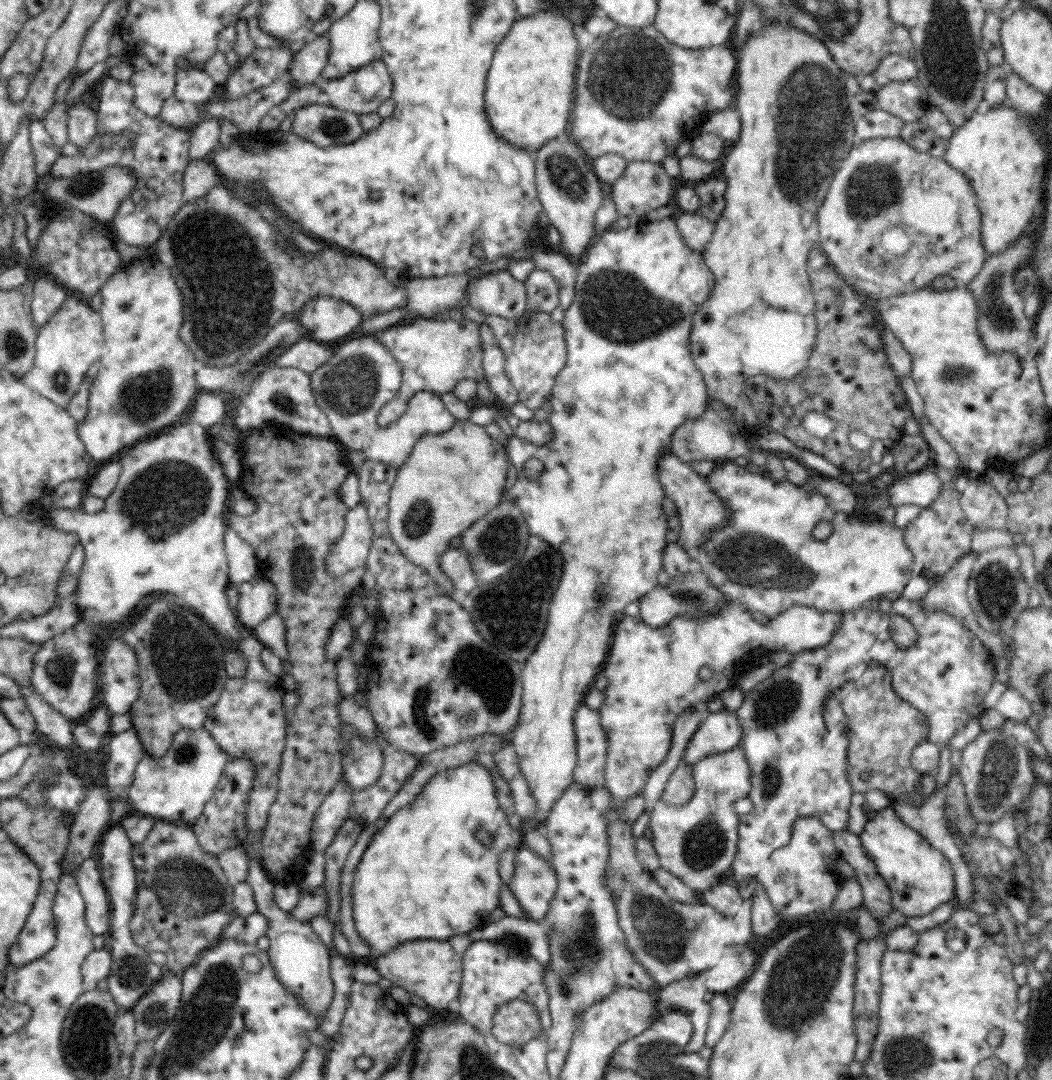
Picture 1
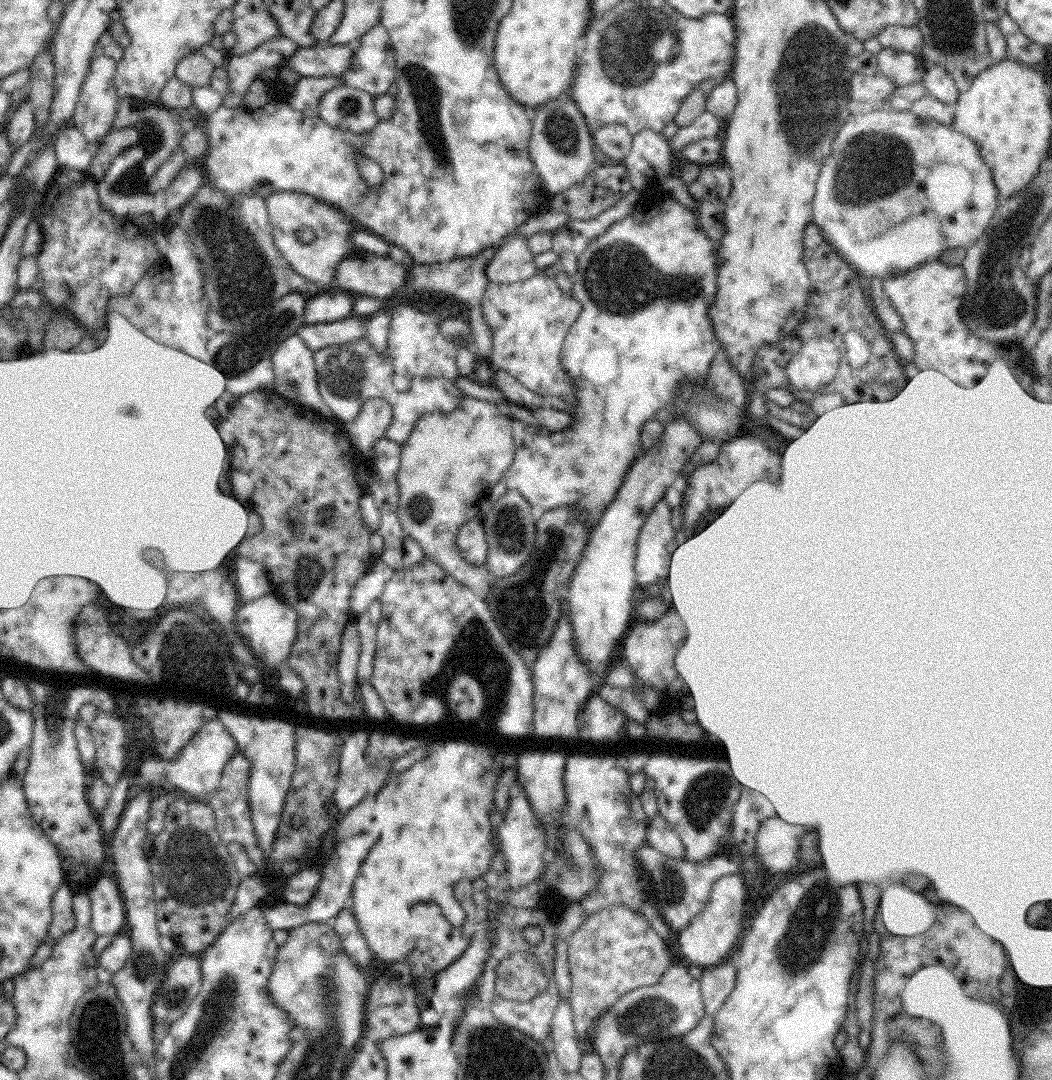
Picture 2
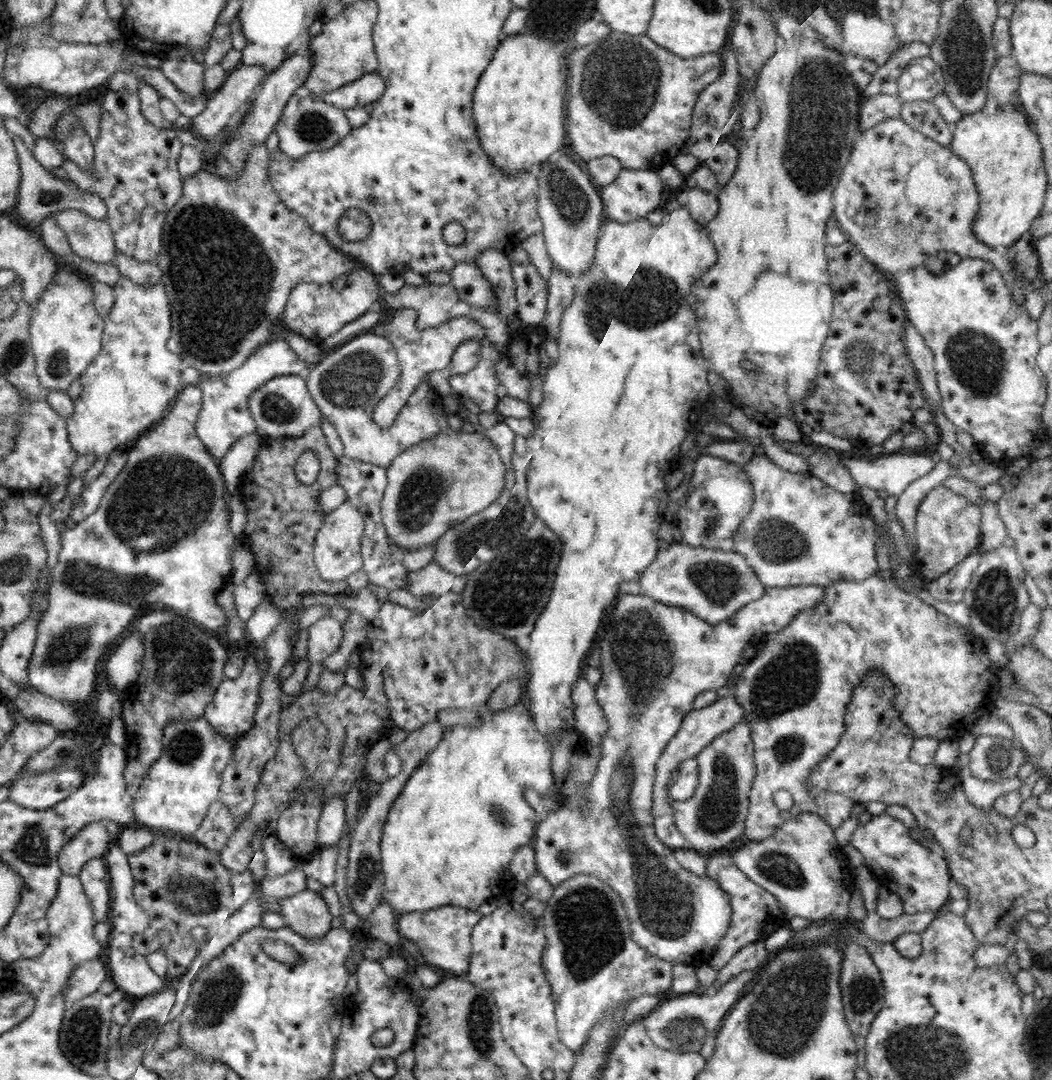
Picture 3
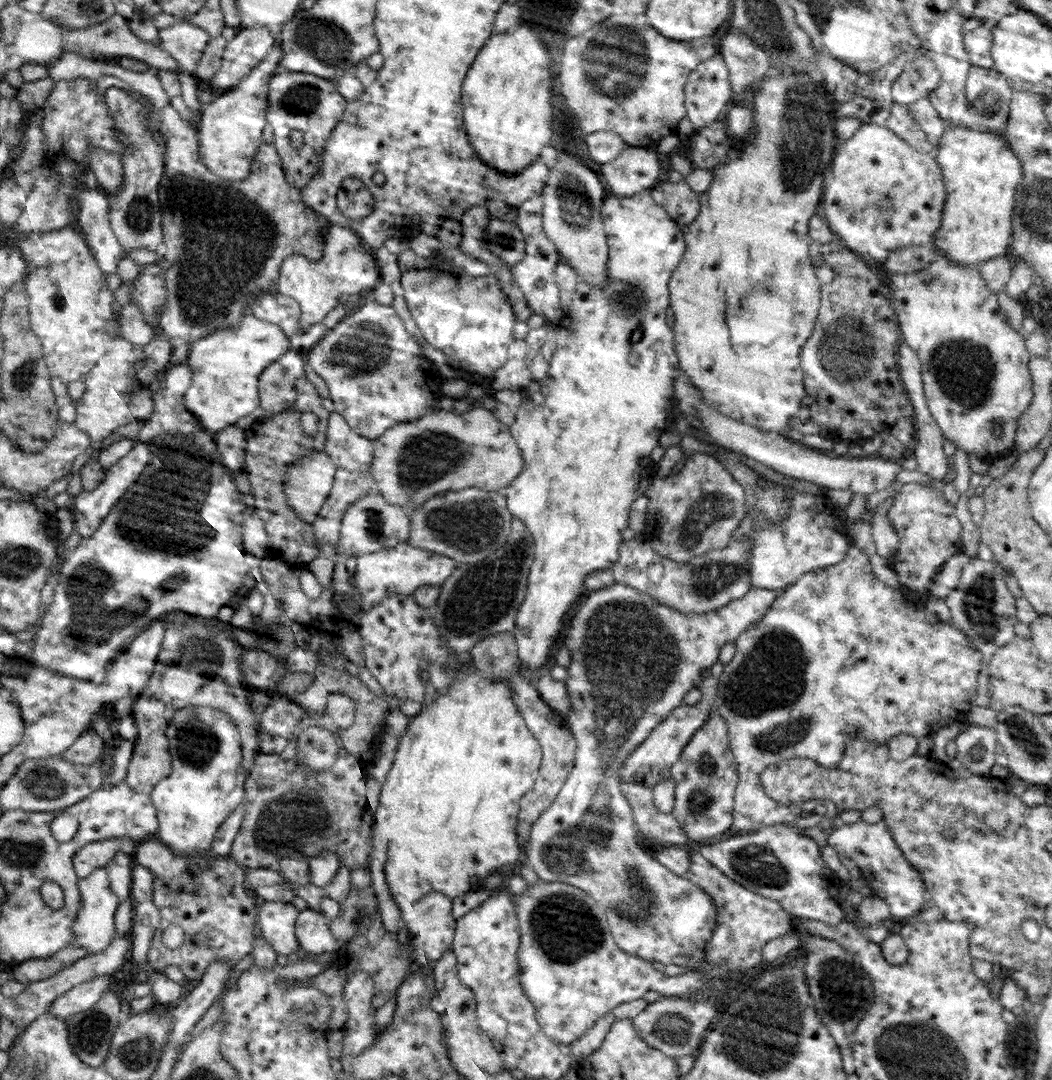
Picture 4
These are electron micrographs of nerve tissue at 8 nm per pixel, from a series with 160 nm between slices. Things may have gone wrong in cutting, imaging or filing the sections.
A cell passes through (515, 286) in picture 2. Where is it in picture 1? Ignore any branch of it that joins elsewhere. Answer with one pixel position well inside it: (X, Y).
(535, 346)

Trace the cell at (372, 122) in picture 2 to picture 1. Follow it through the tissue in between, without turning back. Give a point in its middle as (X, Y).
(325, 126)

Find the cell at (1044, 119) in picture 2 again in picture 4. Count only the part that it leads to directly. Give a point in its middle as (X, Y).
(980, 173)

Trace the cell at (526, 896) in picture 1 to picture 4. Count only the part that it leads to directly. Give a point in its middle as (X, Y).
(634, 660)

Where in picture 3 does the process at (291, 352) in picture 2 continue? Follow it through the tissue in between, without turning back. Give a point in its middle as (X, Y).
(282, 408)

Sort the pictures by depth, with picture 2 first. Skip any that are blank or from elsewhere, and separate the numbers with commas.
2, 1, 3, 4

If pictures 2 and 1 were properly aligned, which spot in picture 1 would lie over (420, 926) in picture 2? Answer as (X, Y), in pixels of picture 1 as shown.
(419, 966)

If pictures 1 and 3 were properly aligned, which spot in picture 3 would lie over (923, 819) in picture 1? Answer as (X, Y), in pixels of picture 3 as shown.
(926, 818)

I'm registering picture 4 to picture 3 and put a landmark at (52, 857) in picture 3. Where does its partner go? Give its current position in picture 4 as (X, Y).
(67, 858)

